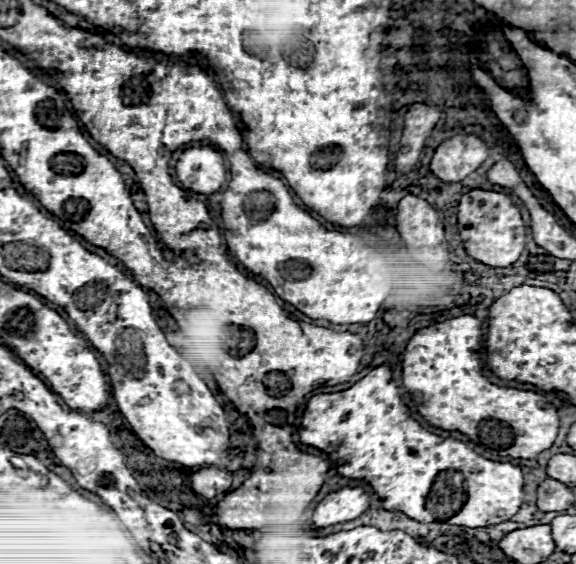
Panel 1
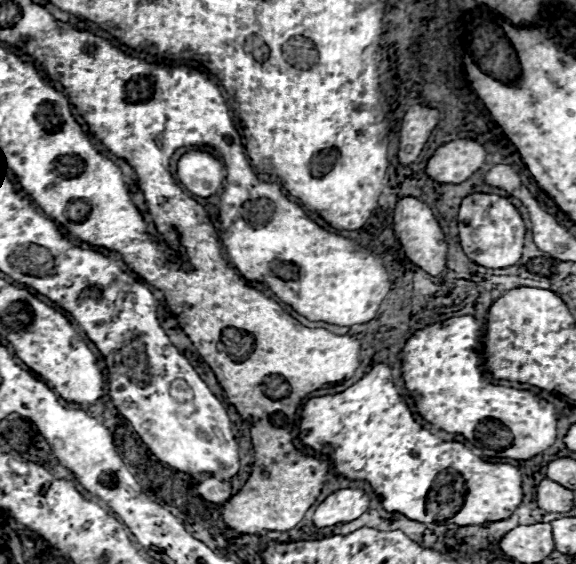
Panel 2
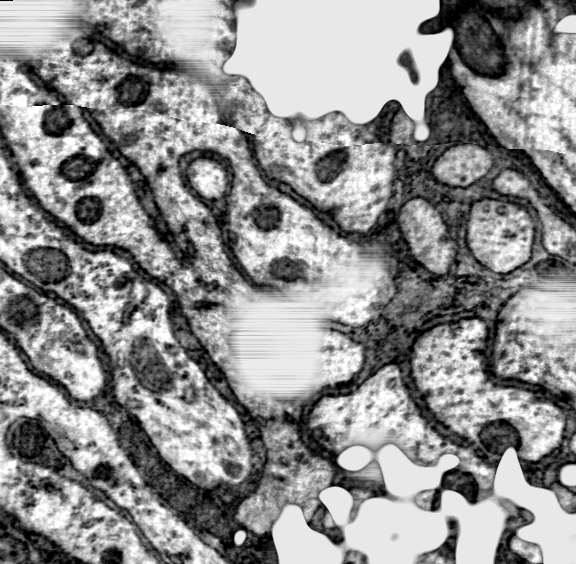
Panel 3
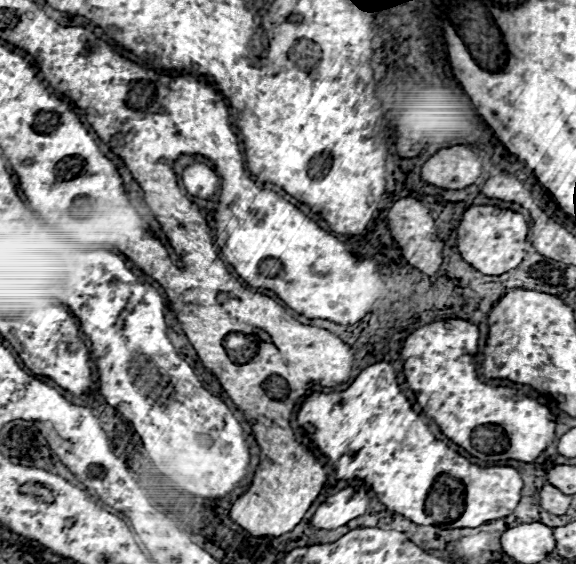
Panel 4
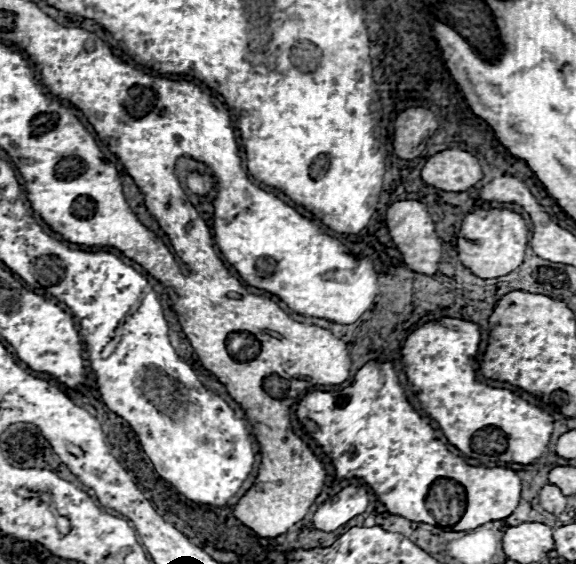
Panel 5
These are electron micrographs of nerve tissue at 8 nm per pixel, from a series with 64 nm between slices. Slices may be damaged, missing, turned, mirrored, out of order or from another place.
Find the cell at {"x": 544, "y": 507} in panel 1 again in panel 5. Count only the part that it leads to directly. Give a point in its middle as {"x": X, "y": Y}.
{"x": 551, "y": 499}

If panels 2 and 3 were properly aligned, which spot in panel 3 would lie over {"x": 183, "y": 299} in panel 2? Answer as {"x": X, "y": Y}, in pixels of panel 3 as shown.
{"x": 192, "y": 300}

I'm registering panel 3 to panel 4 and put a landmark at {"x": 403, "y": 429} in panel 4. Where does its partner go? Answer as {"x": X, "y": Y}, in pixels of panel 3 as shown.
{"x": 412, "y": 430}

